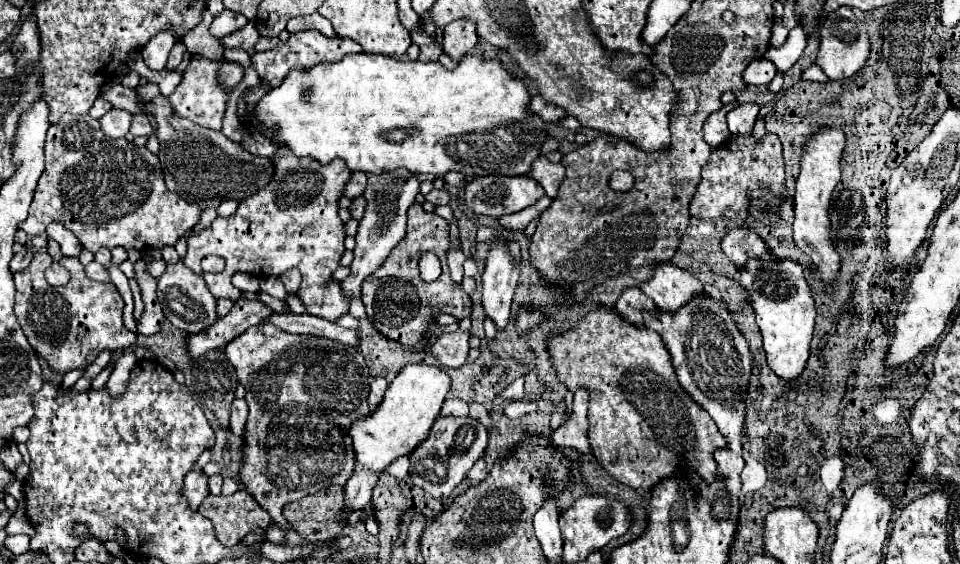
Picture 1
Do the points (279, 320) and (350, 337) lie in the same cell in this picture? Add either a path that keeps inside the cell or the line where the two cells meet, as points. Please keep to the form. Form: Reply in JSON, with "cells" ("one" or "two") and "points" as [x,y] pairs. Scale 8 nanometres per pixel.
{"cells":"one","points":[[315,322],[330,328]]}

